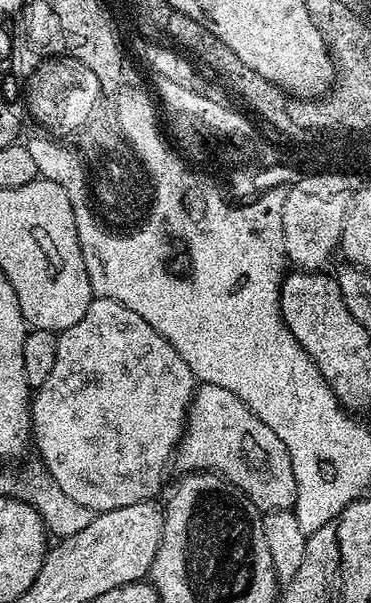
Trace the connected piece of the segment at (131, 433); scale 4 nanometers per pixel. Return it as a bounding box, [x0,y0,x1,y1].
[31,298,199,514]

